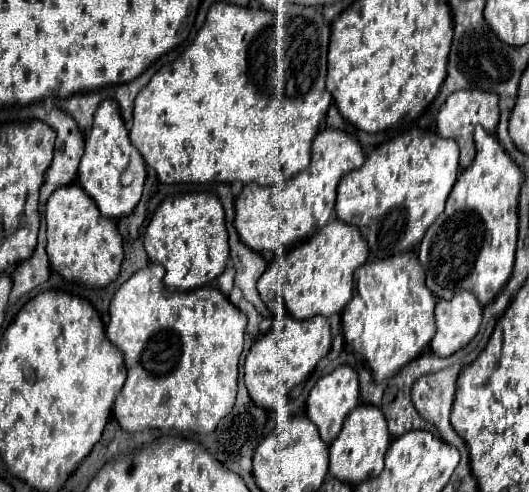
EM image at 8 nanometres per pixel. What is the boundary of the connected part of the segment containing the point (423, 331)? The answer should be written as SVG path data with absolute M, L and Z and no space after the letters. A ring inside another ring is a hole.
M413 253L377 259L355 271L357 287L353 299L341 313L345 343L367 362L377 383L399 373L431 343L435 335L435 297L425 287L423 267Z

